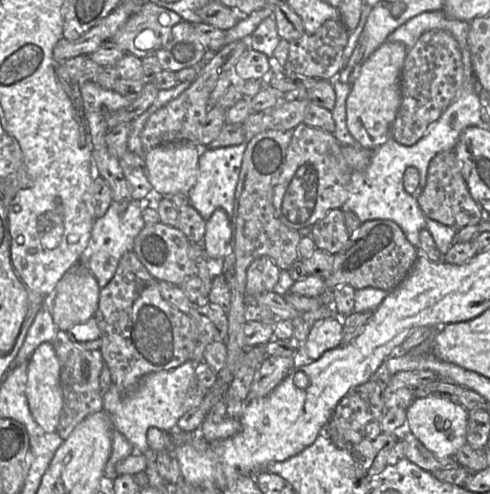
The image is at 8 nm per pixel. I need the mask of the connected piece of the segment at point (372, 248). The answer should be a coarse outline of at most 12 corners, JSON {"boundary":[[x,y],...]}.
{"boundary":[[363,222],[333,254],[327,289],[391,291],[417,248],[395,222]]}

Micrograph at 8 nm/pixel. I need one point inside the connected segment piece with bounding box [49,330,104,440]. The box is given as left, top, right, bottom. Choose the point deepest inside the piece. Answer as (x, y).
(80, 369)

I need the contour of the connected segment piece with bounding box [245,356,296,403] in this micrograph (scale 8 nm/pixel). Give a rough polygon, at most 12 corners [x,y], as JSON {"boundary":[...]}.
{"boundary":[[267,357],[245,403],[268,395],[295,368],[296,357]]}

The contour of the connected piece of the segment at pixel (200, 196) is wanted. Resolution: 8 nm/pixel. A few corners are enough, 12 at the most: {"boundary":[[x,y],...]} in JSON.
{"boundary":[[248,141],[202,148],[188,206],[231,220]]}

